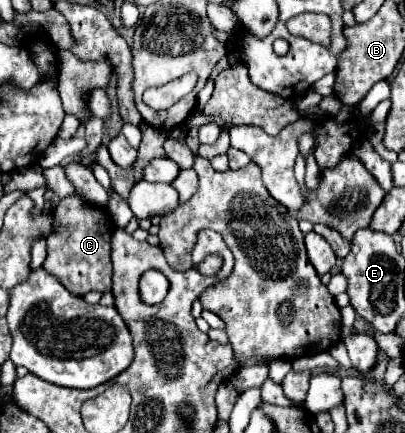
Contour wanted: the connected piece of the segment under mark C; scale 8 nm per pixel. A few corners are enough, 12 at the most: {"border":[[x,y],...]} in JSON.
{"border":[[79,193],[53,211],[43,267],[69,291],[111,291],[111,231]]}

